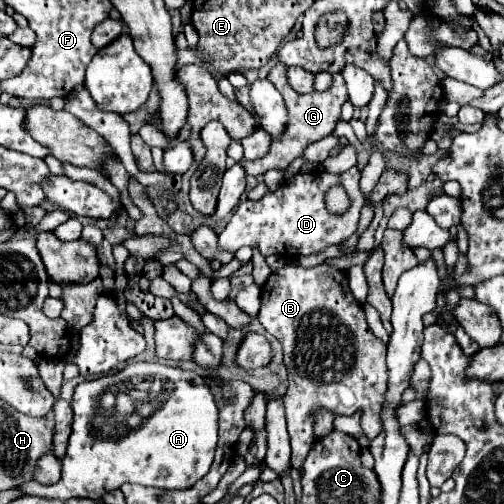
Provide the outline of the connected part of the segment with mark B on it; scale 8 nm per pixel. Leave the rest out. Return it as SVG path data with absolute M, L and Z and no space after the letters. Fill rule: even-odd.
M322 263L312 269L300 265L284 265L274 271L262 285L262 307L258 313L262 327L274 335L284 347L284 365L288 367L288 389L284 393L286 421L292 443L292 467L300 469L306 453L312 447L312 413L314 409L330 409L336 415L360 413L360 425L368 439L380 433L380 407L386 395L388 371L386 371L386 345L380 343L368 329L362 305L352 297L348 287L348 275Z

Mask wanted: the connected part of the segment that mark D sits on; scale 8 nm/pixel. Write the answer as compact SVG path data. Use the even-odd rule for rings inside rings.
M356 167L348 169L342 175L332 175L328 171L310 171L310 173L298 173L290 181L282 183L276 193L268 191L262 199L250 201L244 199L236 213L232 215L230 223L218 237L218 243L222 249L228 251L238 251L242 245L256 243L260 253L264 257L268 255L280 255L280 257L294 257L294 255L312 255L322 251L328 245L340 245L346 241L352 233L358 229L358 219L360 219L360 209L364 205L362 191L358 187L360 181L360 171ZM342 183L352 205L344 215L332 215L326 211L324 203L324 193L336 185Z

